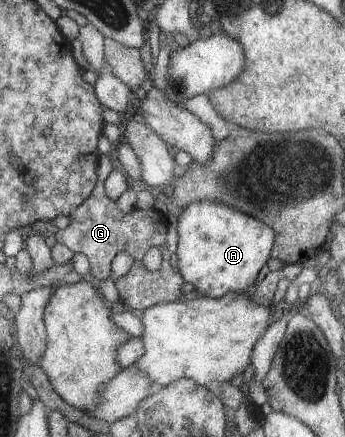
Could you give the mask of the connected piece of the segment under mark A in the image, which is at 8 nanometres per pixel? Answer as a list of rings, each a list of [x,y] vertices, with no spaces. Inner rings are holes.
[[[216,202],[191,203],[177,213],[176,231],[178,235],[175,253],[177,255],[177,270],[181,278],[190,283],[202,296],[219,298],[224,294],[234,292],[234,289],[244,289],[254,283],[256,273],[268,259],[268,251],[273,247],[275,238],[273,228],[260,220],[239,212],[231,207]]]

